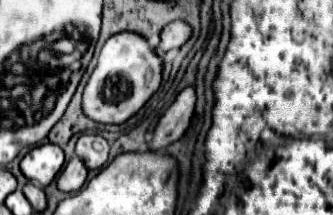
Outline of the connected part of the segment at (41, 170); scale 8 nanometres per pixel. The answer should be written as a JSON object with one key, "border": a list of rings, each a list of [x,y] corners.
{"border":[[[42,144],[22,158],[20,170],[30,182],[40,184],[44,188],[54,180],[62,164],[64,164],[64,152],[54,144]]]}

